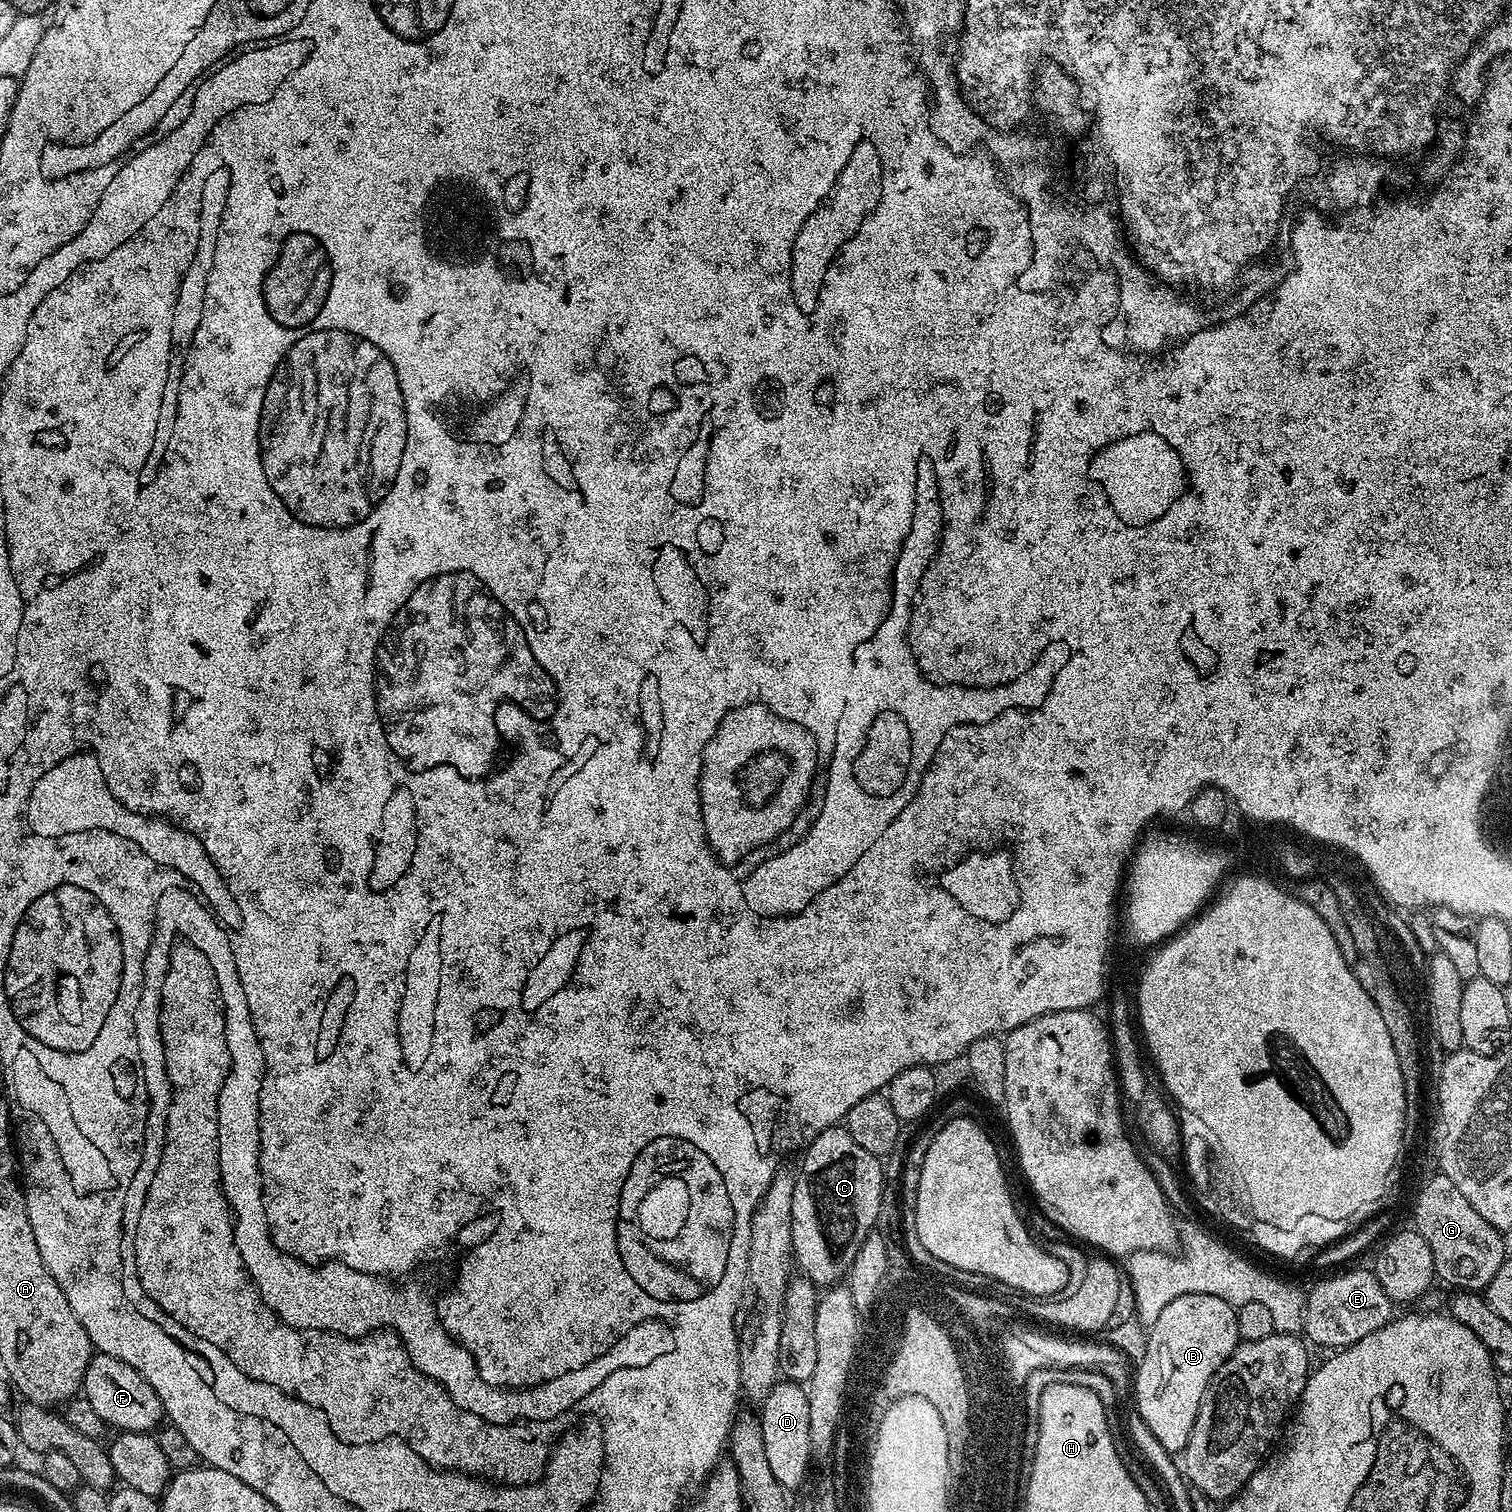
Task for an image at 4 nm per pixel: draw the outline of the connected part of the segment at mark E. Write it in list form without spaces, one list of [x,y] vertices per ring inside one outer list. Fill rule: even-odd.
[[[1356,1268],[1341,1276],[1330,1275],[1334,1274],[1325,1275],[1328,1277],[1318,1281],[1312,1292],[1310,1288],[1304,1301],[1302,1332],[1313,1345],[1316,1343],[1324,1348],[1332,1348],[1328,1350],[1348,1348],[1354,1342],[1366,1338],[1366,1334],[1374,1334],[1374,1330],[1386,1326],[1393,1319],[1394,1302],[1386,1290],[1382,1290],[1375,1271]]]

